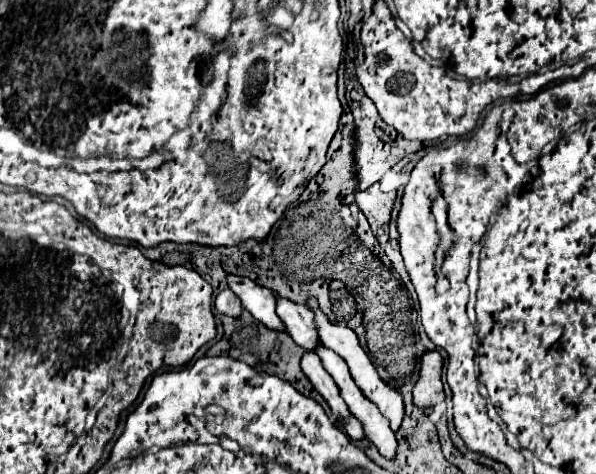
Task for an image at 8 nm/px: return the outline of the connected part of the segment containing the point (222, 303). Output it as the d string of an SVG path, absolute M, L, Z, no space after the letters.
M230 289L218 293L218 297L214 299L214 307L220 315L230 315L230 317L240 317L240 313L244 311L238 295Z

